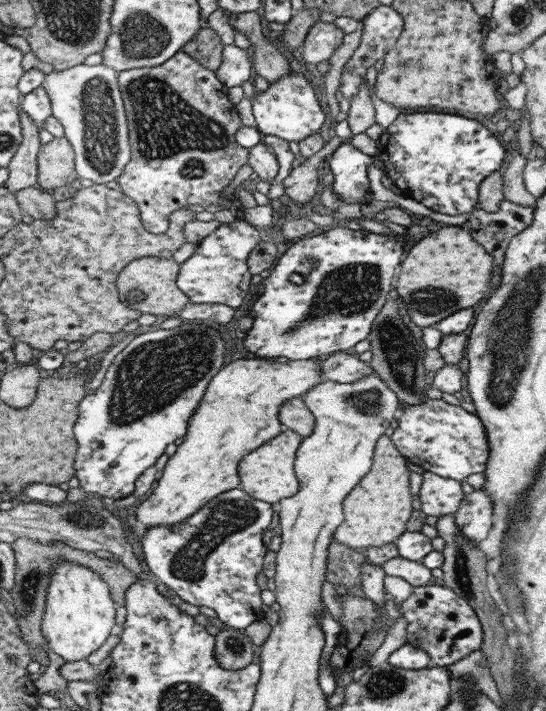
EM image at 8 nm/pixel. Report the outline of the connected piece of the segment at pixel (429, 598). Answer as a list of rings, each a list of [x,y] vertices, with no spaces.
[[[440,582],[411,587],[411,593],[400,604],[407,625],[406,643],[426,652],[431,667],[446,667],[470,652],[483,648],[482,626],[473,609],[450,588]]]

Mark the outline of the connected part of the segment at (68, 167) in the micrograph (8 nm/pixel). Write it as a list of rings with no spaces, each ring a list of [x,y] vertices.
[[[53,137],[46,144],[41,144],[39,152],[36,154],[36,185],[42,189],[54,189],[59,186],[69,185],[76,179],[76,172],[73,164],[73,149],[63,137]]]

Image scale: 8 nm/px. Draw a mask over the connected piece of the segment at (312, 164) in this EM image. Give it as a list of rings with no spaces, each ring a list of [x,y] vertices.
[[[334,135],[318,150],[304,158],[298,166],[291,169],[289,174],[282,181],[285,196],[288,196],[296,204],[303,207],[304,203],[309,203],[315,190],[319,186],[316,168],[319,162],[325,158],[327,154],[331,154],[342,142],[342,138]]]

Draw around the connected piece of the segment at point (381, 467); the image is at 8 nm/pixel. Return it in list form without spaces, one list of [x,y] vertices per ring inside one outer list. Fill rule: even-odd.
[[[386,435],[375,441],[370,469],[342,500],[343,520],[334,530],[333,541],[362,551],[393,543],[405,531],[405,522],[412,512],[406,461]]]

